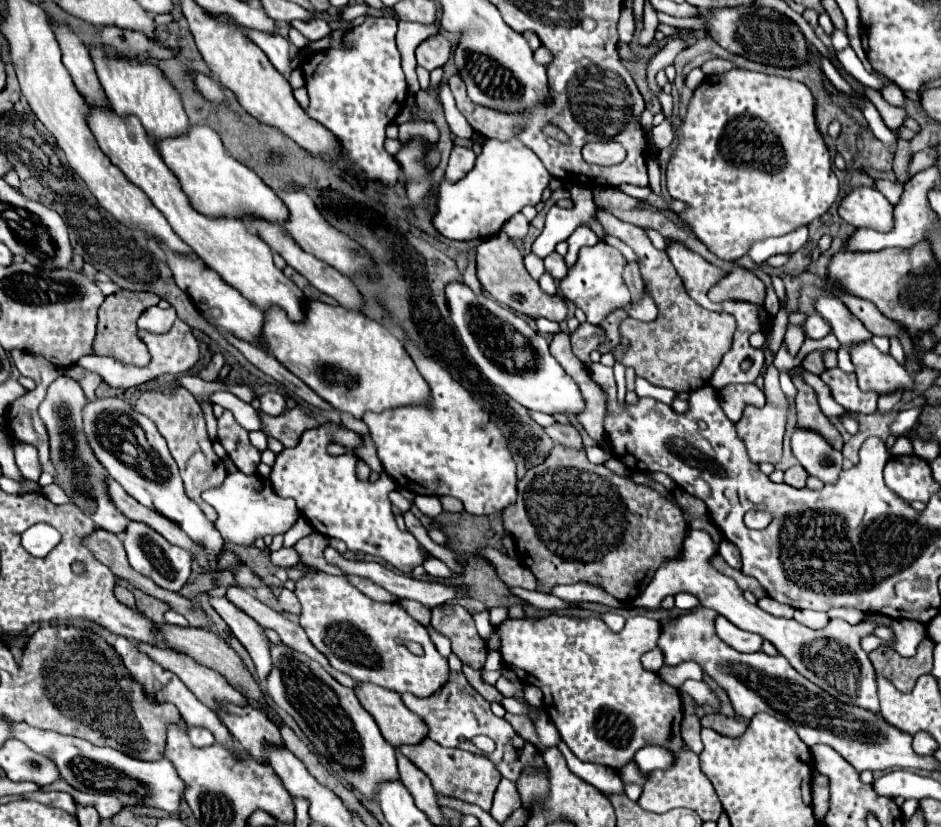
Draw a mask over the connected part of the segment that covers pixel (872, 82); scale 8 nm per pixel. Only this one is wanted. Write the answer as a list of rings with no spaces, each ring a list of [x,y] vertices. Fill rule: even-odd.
[[[848,46],[846,50],[842,50],[842,52],[836,52],[836,58],[840,60],[840,64],[844,66],[844,70],[848,72],[848,74],[852,74],[858,82],[862,82],[864,86],[870,86],[870,88],[874,88],[874,90],[880,90],[880,80],[876,78],[876,76],[872,76],[870,72],[866,72],[866,68],[862,66],[862,62],[860,62],[860,58],[856,56],[856,52]]]

